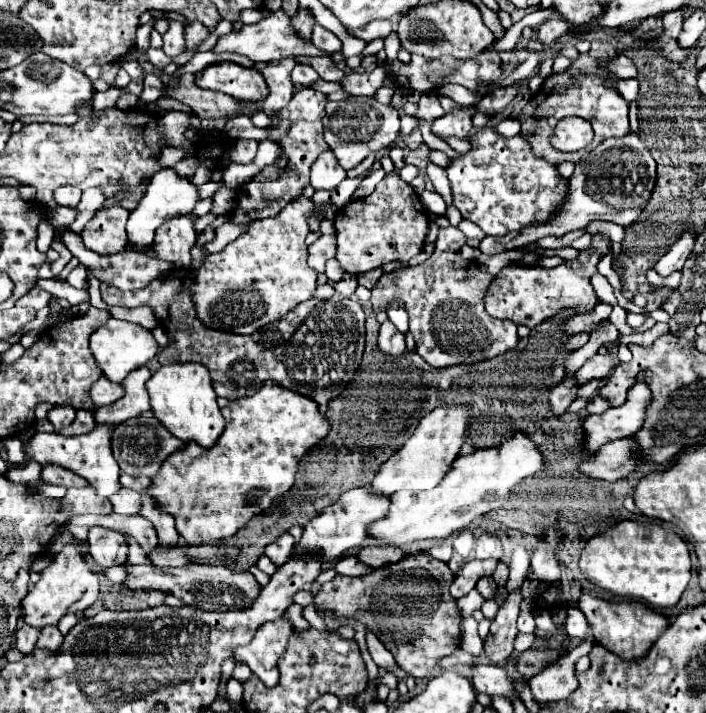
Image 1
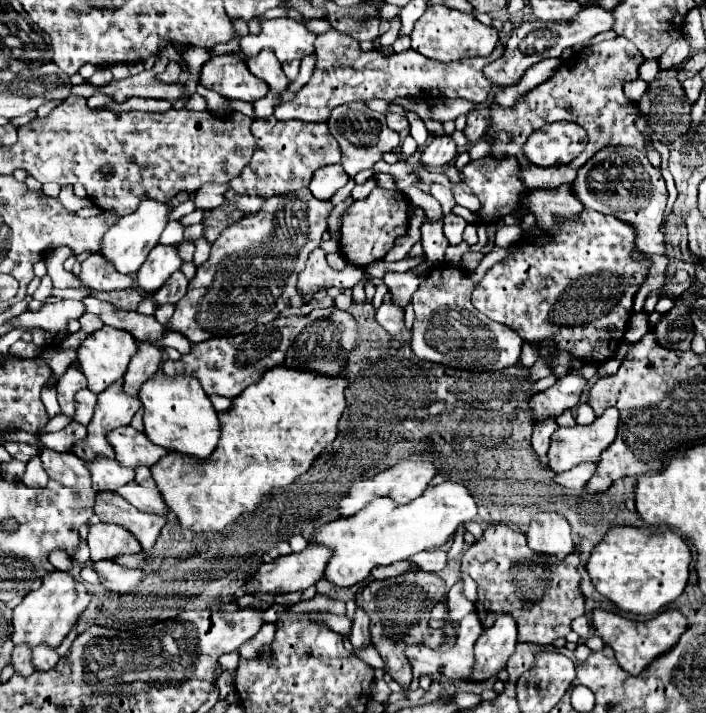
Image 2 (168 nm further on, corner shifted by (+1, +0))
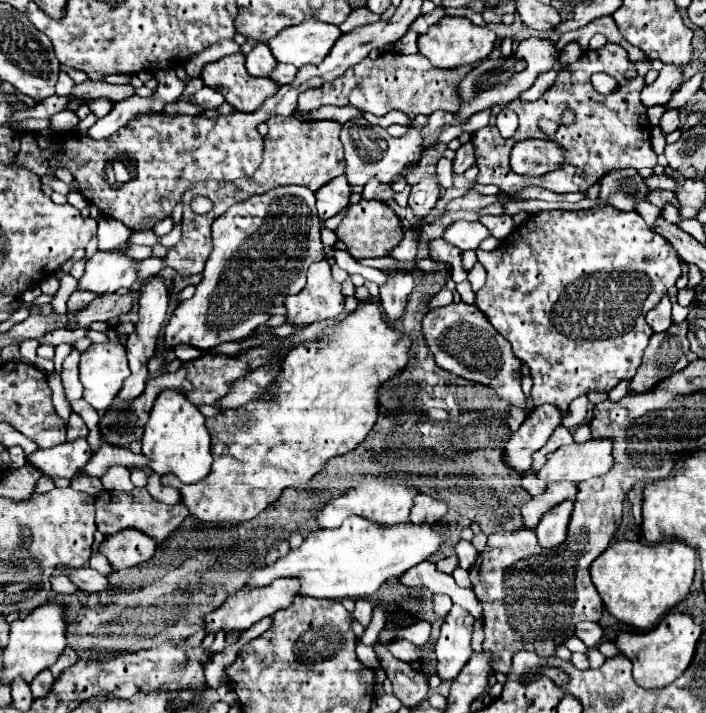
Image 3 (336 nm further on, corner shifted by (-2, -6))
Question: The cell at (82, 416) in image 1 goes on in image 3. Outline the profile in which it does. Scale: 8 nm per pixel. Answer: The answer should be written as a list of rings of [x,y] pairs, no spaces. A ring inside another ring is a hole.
[[[74,440],[58,444],[48,450],[40,448],[28,456],[28,462],[42,474],[72,478],[74,474],[82,472],[90,458],[92,458],[90,444],[86,440]]]

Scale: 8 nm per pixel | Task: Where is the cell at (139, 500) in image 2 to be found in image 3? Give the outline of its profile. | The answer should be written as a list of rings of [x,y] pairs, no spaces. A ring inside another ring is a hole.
[[[112,466],[108,468],[108,472],[100,478],[102,486],[106,490],[124,490],[124,492],[130,492],[134,486],[130,482],[130,472],[124,468],[124,466]]]

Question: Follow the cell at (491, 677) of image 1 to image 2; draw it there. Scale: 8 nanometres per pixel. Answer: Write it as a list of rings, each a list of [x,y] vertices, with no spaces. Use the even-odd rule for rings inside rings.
[[[469,614],[461,620],[461,626],[459,626],[459,632],[457,632],[457,638],[451,640],[451,644],[447,644],[443,650],[431,650],[431,648],[423,648],[423,646],[411,646],[407,648],[407,658],[413,666],[413,680],[408,686],[402,687],[406,692],[416,691],[418,687],[419,676],[423,674],[435,674],[435,672],[441,672],[449,678],[459,678],[459,680],[469,680],[471,674],[473,674],[473,646],[479,638],[479,634],[483,632],[483,626],[479,622],[479,618],[475,614]]]

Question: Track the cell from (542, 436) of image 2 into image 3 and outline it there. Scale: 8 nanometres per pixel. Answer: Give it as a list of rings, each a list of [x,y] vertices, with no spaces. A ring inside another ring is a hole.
[[[528,474],[522,478],[522,488],[530,494],[530,496],[538,496],[542,492],[546,492],[546,482],[544,480],[538,480],[536,474]]]

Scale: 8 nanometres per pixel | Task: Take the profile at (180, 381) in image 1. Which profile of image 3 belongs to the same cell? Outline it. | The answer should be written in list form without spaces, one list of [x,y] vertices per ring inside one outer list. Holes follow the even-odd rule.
[[[164,390],[150,414],[150,420],[142,438],[142,454],[148,456],[148,470],[160,476],[174,474],[184,484],[198,482],[208,476],[212,466],[210,452],[210,434],[204,426],[204,416],[200,410],[184,400],[184,396],[176,390]]]

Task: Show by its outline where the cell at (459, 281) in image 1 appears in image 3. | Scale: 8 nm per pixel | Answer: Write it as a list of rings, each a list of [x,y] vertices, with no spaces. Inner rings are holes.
[[[448,304],[444,308],[434,308],[424,316],[422,322],[424,338],[436,364],[444,370],[462,376],[466,380],[484,384],[496,392],[498,398],[506,400],[510,406],[526,408],[526,396],[520,388],[520,360],[514,356],[508,340],[488,324],[488,318],[476,306]]]

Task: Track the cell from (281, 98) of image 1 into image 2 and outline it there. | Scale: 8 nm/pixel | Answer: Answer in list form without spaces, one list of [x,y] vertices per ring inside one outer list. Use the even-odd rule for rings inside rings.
[[[261,50],[257,58],[249,58],[247,66],[251,74],[267,82],[271,92],[283,92],[289,86],[289,80],[285,78],[285,72],[281,70],[281,62],[277,62],[275,54],[271,50]]]

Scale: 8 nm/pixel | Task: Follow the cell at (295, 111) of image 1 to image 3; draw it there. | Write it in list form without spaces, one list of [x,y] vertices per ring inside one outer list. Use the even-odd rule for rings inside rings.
[[[386,52],[380,54],[376,60],[362,60],[360,64],[348,68],[348,72],[322,88],[302,92],[298,98],[298,110],[296,118],[300,114],[310,112],[314,108],[320,108],[324,104],[332,106],[354,106],[362,112],[372,112],[374,116],[386,116],[392,110],[404,112],[410,120],[414,120],[418,114],[432,114],[436,110],[446,110],[446,112],[456,112],[460,108],[460,98],[458,98],[458,82],[472,70],[472,66],[460,66],[452,70],[442,70],[434,68],[424,60],[424,56],[414,54],[398,54],[398,52]]]

